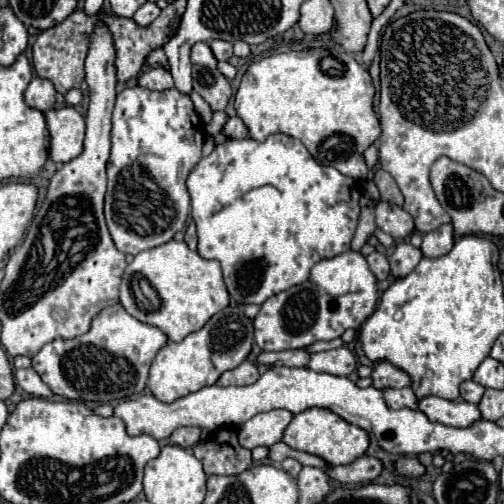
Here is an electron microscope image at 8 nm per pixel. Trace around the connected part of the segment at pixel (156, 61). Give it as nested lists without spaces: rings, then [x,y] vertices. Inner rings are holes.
[[[159,48],[154,50],[146,59],[146,63],[144,63],[144,67],[149,67],[153,65],[161,65],[167,70],[170,69],[169,63],[167,61],[166,55],[162,52],[163,49]]]

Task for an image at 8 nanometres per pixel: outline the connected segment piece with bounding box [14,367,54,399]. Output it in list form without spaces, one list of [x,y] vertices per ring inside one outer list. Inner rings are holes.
[[[30,367],[30,369],[16,369],[14,371],[14,377],[16,377],[16,383],[26,391],[30,393],[32,397],[44,397],[44,399],[50,399],[54,393],[48,389],[48,385],[38,377],[38,373]]]

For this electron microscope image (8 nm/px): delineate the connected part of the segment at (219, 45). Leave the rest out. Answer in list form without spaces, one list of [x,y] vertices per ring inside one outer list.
[[[210,41],[208,45],[210,45],[210,49],[212,49],[212,53],[218,61],[230,61],[232,43],[228,43],[228,41]]]

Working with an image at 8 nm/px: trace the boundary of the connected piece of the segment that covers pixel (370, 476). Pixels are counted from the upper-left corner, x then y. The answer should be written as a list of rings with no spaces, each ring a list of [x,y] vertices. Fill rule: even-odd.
[[[364,455],[350,465],[332,467],[328,475],[332,479],[338,479],[340,483],[370,483],[382,473],[382,469],[384,469],[384,463],[380,459]]]

